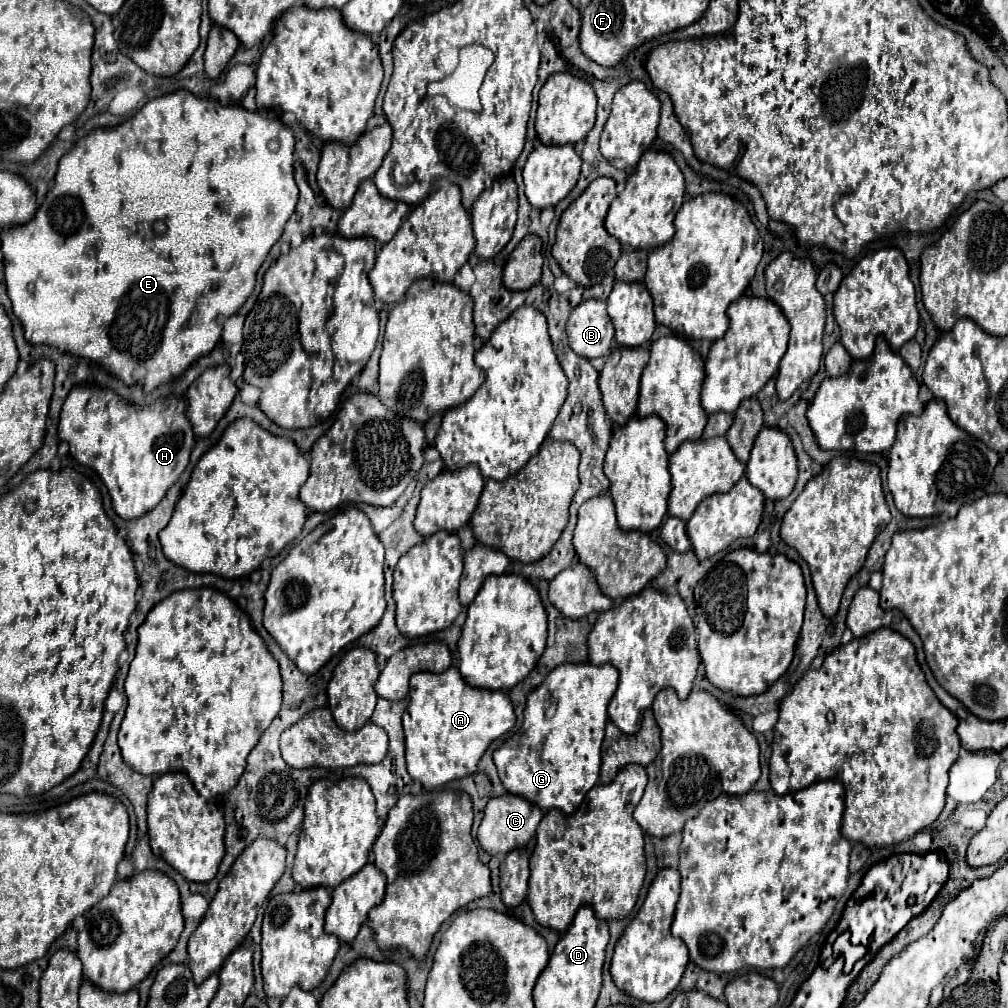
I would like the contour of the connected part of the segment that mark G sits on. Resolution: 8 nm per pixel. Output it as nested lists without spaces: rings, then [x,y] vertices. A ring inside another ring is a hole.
[[[562,664],[554,668],[544,684],[528,694],[520,734],[508,738],[494,752],[504,788],[544,810],[556,808],[568,816],[576,812],[586,792],[598,782],[600,746],[608,722],[606,708],[616,688],[618,670],[610,664]],[[550,704],[556,704],[552,718],[546,716]]]

